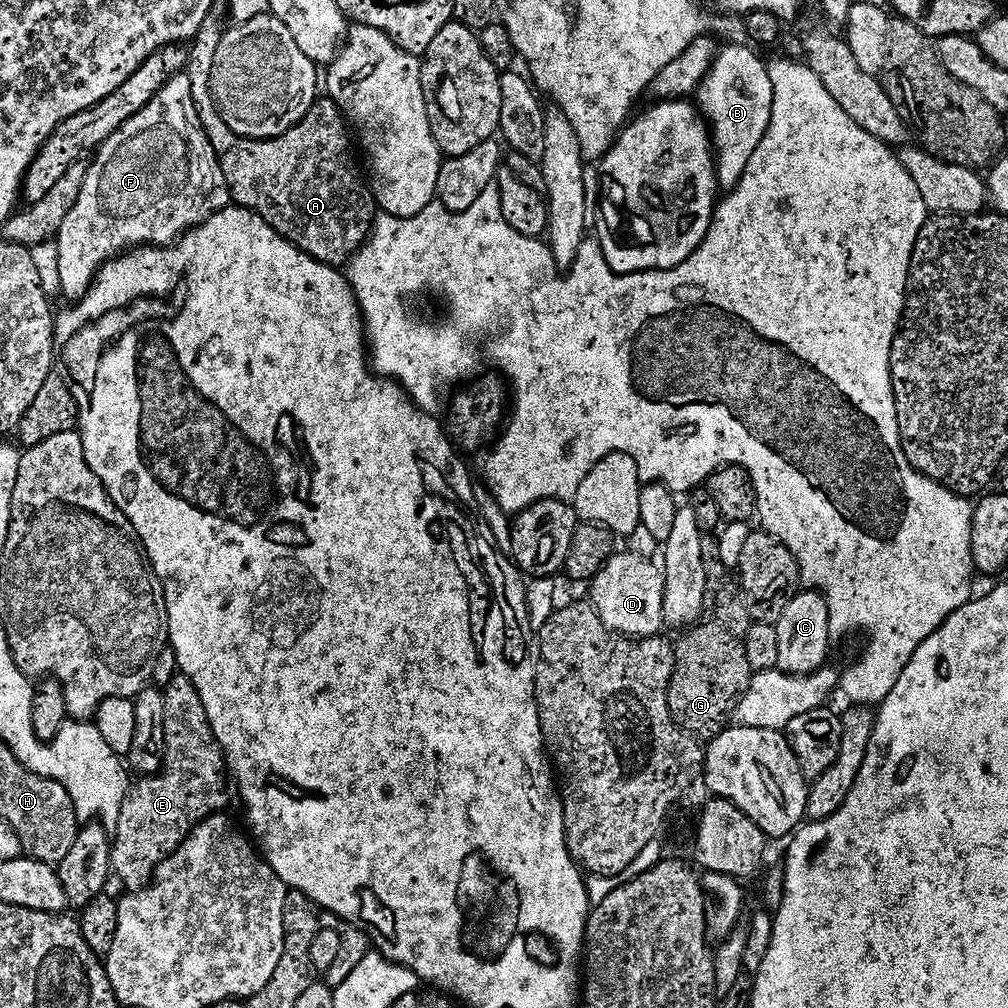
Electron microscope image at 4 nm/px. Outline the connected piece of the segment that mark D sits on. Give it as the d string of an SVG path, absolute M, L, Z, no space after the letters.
M613 554L600 569L599 574L590 581L592 587L591 607L602 618L602 622L611 632L620 632L623 636L643 638L661 635L665 627L663 618L664 574L659 563L651 564L640 556L620 556Z

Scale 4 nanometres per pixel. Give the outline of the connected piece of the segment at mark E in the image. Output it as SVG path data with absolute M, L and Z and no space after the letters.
M176 674L176 677L169 682L168 685L163 685L162 691L165 700L165 758L160 768L160 771L155 775L145 775L140 780L141 784L131 789L127 795L127 799L121 806L121 813L118 814L117 826L114 829L114 843L111 845L111 871L114 873L115 879L118 878L128 887L129 893L139 892L140 889L148 887L150 881L156 875L156 867L161 862L168 859L172 853L179 850L180 845L192 833L192 831L207 820L210 816L223 813L224 807L228 804L228 784L230 788L230 773L224 763L224 752L220 749L219 742L214 738L210 722L206 718L206 706L202 706L202 698L198 698L198 690L194 690L194 686L190 682L190 678L186 678L182 674Z

